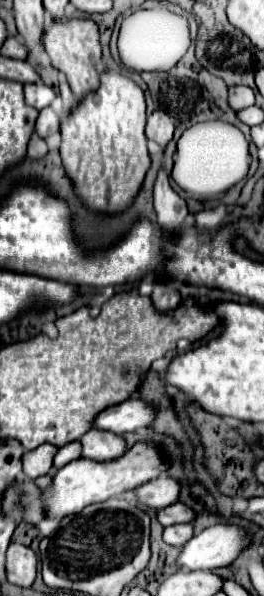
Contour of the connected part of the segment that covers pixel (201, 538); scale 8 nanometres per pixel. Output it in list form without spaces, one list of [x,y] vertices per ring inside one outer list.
[[[213,525],[193,535],[177,555],[177,565],[183,569],[217,569],[227,567],[237,559],[247,545],[243,529],[233,525]]]

